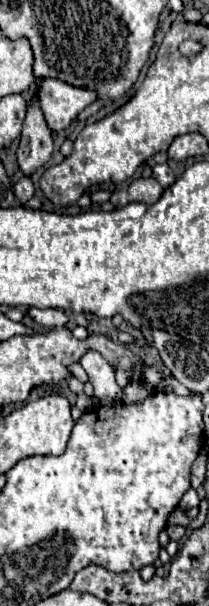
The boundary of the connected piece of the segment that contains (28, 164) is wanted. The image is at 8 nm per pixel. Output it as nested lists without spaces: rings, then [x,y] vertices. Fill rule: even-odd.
[[[40,78],[32,82],[28,88],[28,112],[24,120],[24,130],[22,130],[22,140],[18,146],[18,164],[20,170],[30,176],[36,168],[40,168],[52,154],[54,150],[54,140],[52,140],[52,130],[48,128],[42,108],[38,104],[38,88],[40,88]]]

